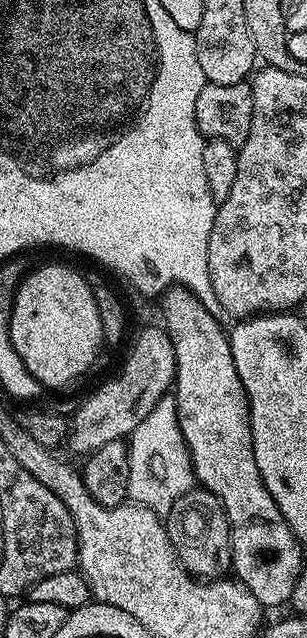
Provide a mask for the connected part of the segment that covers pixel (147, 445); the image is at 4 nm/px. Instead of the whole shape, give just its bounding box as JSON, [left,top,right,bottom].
[127,395,194,515]

